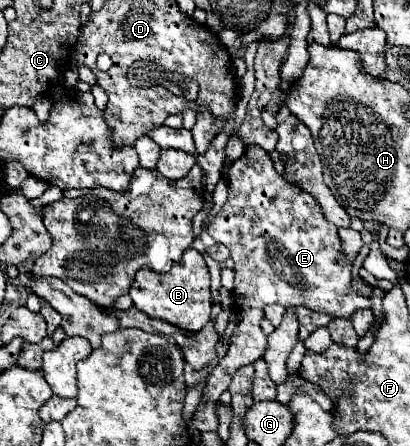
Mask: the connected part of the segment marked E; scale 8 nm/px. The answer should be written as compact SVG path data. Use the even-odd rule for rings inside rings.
M246 146L242 158L228 170L228 200L208 226L208 234L230 250L234 260L234 300L238 324L230 336L228 354L208 376L204 400L218 400L236 370L264 356L266 338L260 328L264 306L306 306L332 318L352 318L356 310L372 308L370 298L352 290L352 264L342 254L336 226L320 212L318 202L286 182L260 146Z

